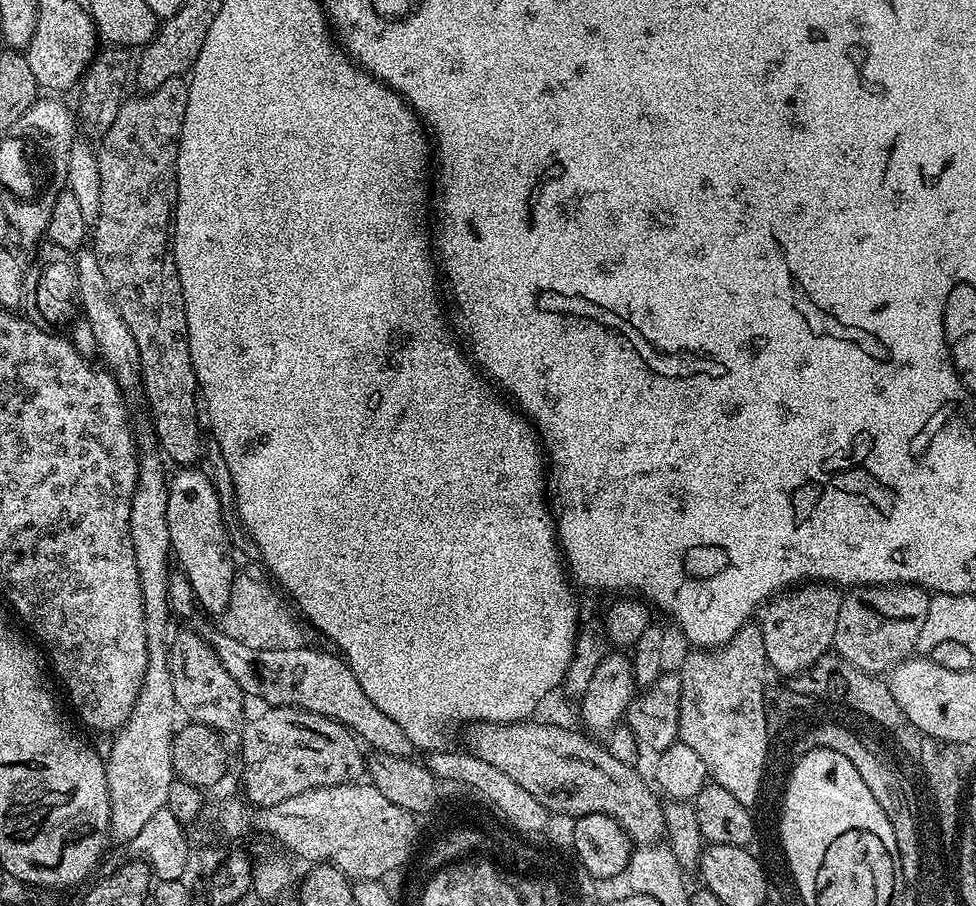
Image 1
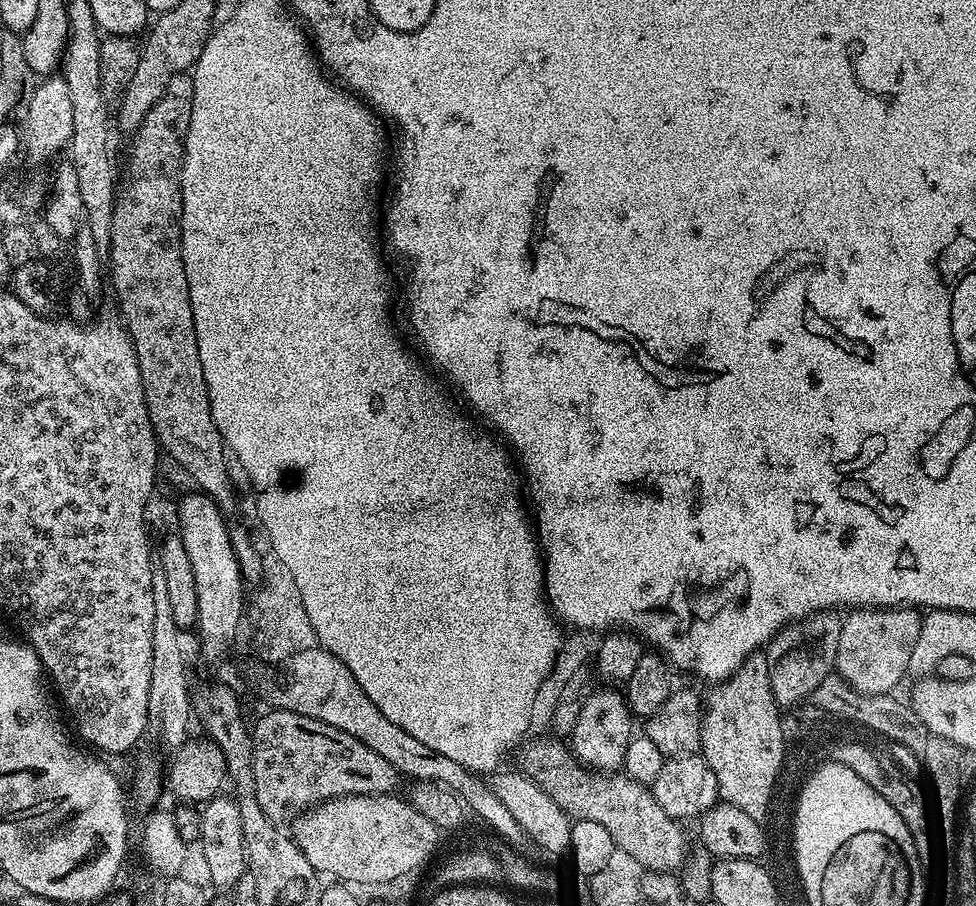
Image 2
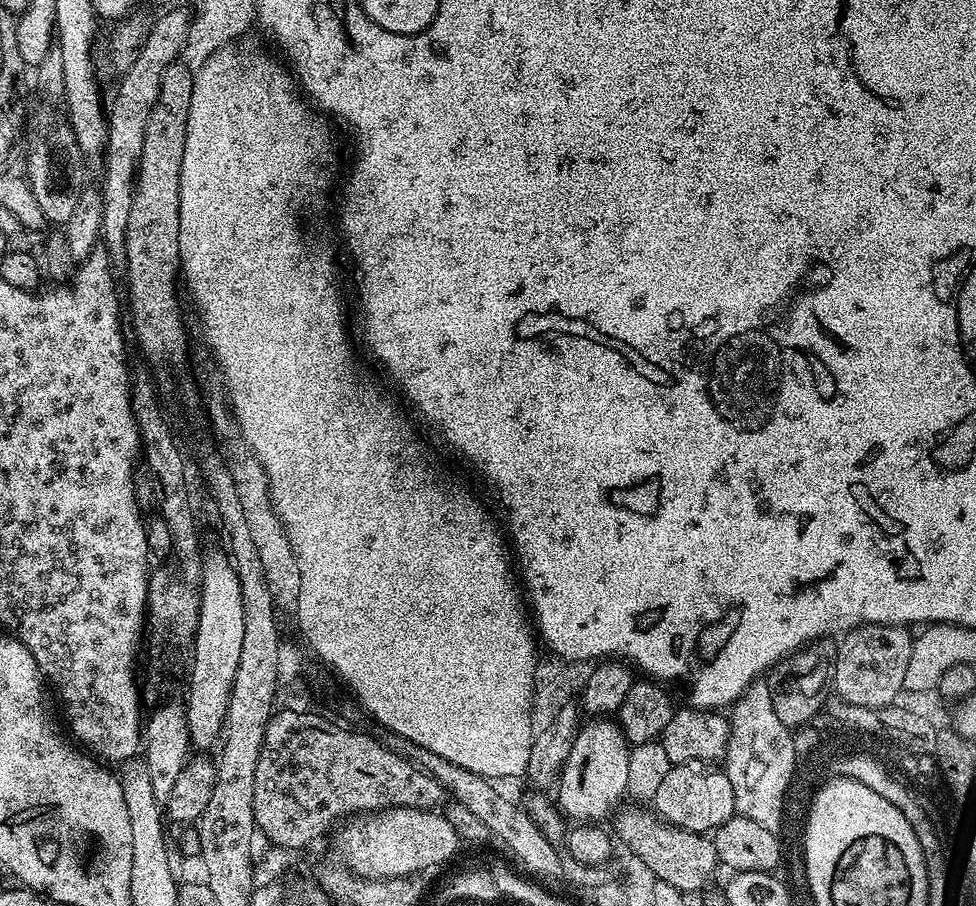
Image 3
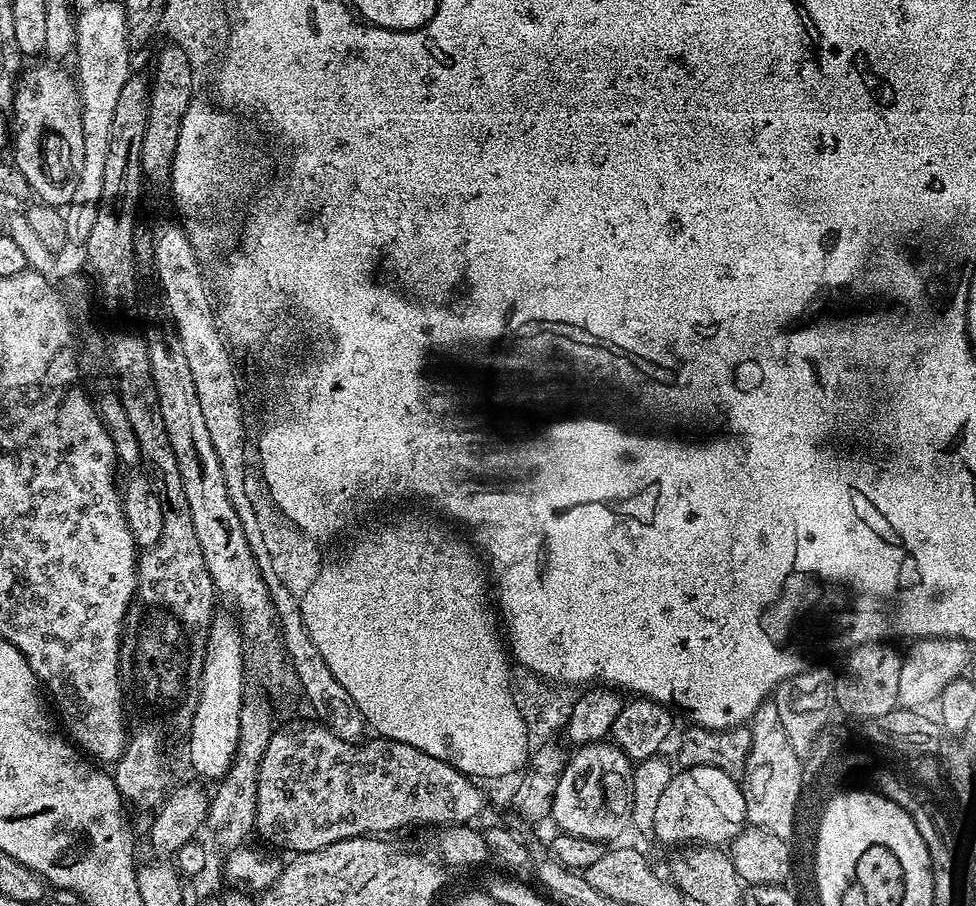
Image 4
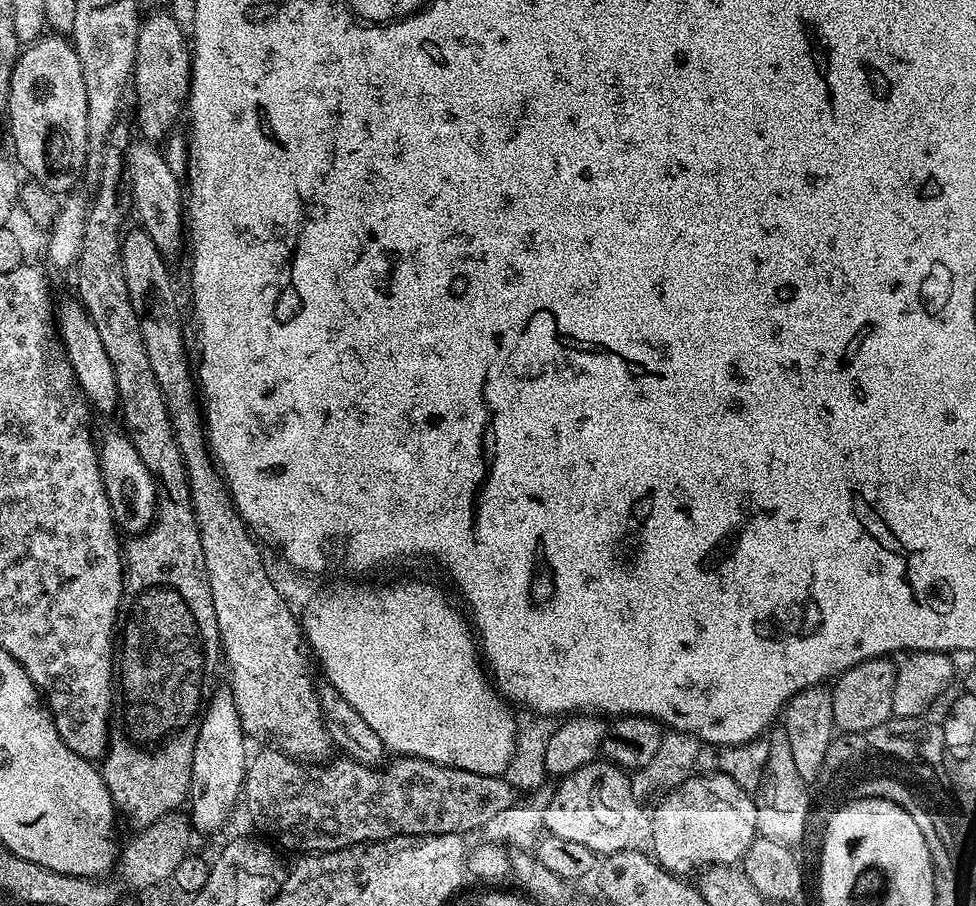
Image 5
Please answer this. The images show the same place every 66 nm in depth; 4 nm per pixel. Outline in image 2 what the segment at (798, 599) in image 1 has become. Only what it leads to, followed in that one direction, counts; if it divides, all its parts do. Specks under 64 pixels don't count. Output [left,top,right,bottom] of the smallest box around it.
[766,610,841,703]

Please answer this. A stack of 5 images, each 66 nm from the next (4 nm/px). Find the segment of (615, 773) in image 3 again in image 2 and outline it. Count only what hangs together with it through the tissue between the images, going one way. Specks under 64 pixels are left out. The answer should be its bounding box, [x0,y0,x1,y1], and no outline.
[570,686,634,774]

